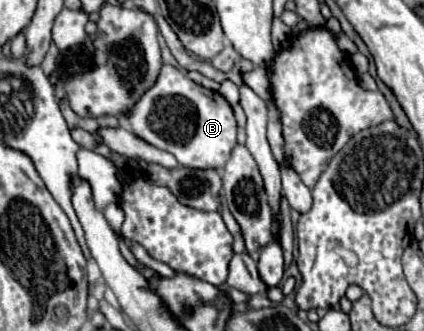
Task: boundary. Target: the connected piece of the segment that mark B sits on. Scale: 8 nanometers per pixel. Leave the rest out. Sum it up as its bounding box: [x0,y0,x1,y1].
[125,66,237,170]

